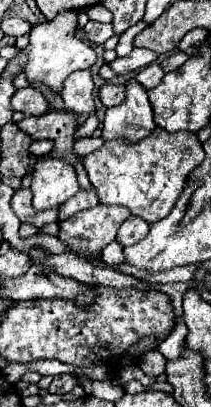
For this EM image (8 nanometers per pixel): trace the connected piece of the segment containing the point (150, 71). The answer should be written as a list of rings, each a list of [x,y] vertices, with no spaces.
[[[151,64],[151,66],[143,68],[143,70],[137,74],[135,80],[137,80],[145,90],[149,90],[149,88],[155,88],[155,86],[161,82],[161,78],[163,78],[161,66],[159,66],[159,64]]]

